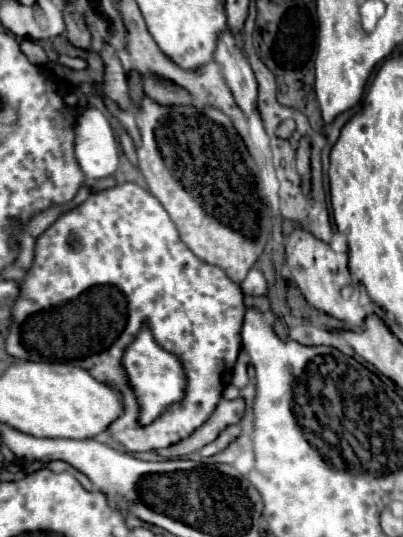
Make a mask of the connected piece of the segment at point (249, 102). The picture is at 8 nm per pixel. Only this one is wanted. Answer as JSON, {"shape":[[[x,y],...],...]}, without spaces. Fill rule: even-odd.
{"shape":[[[229,28],[219,36],[213,60],[223,66],[223,76],[235,96],[235,102],[245,114],[249,114],[257,104],[257,82],[243,50],[237,44],[237,38]]]}

